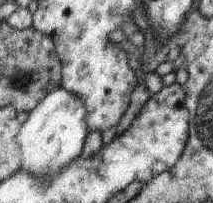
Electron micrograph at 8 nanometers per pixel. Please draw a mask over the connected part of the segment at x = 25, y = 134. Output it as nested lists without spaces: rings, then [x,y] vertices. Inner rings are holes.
[[[63,88],[52,90],[29,112],[28,120],[18,132],[16,143],[20,152],[20,171],[41,182],[57,178],[80,157],[87,135],[83,103]]]

